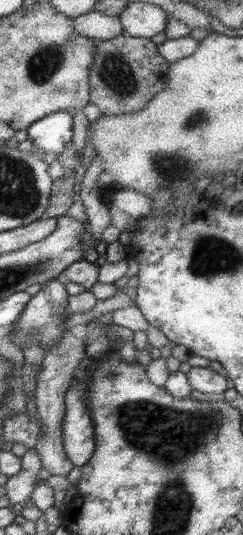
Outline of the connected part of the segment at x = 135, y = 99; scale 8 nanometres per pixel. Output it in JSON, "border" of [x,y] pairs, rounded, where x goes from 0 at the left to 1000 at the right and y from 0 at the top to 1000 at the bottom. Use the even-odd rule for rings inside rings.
{"border":[[[498,64],[465,73],[420,79],[395,77],[387,97],[391,103],[362,140],[362,185],[366,193],[403,200],[420,217],[568,209],[568,206],[584,206],[601,198],[626,179],[650,176],[667,163],[679,161],[695,118],[642,97],[642,86],[609,73]]]}

